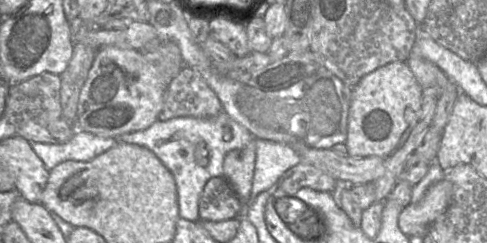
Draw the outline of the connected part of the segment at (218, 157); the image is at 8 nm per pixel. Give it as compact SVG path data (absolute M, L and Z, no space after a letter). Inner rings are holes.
M222 110L209 119L178 117L166 121L157 120L145 130L125 133L116 139L119 143L145 147L161 160L175 179L179 216L196 222L200 220L199 199L207 181L213 177L222 177L225 156L233 150L245 147L255 138Z

